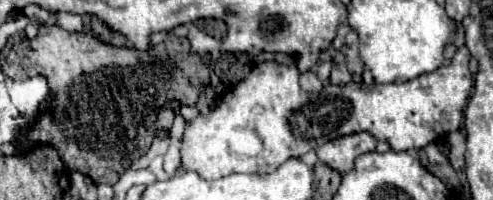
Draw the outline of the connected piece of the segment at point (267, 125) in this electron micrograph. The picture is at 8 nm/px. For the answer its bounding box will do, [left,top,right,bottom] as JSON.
[181,46,473,180]

